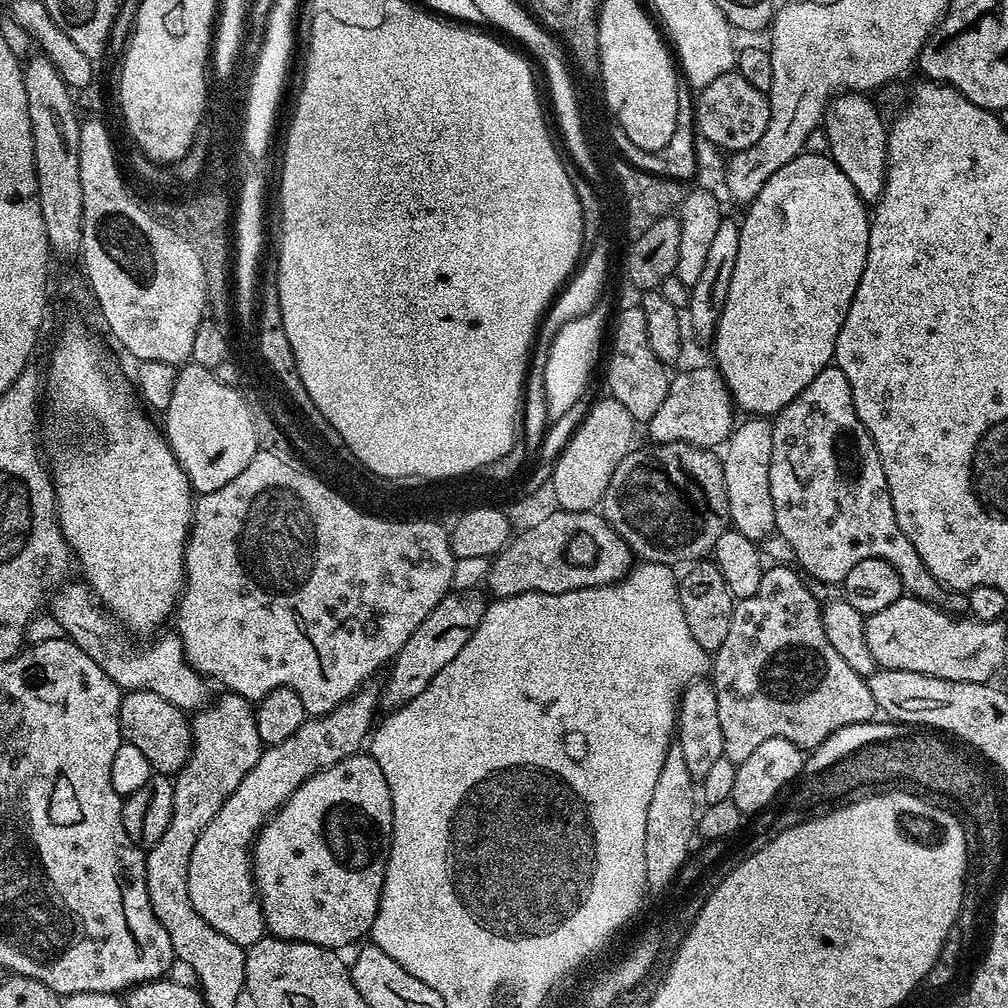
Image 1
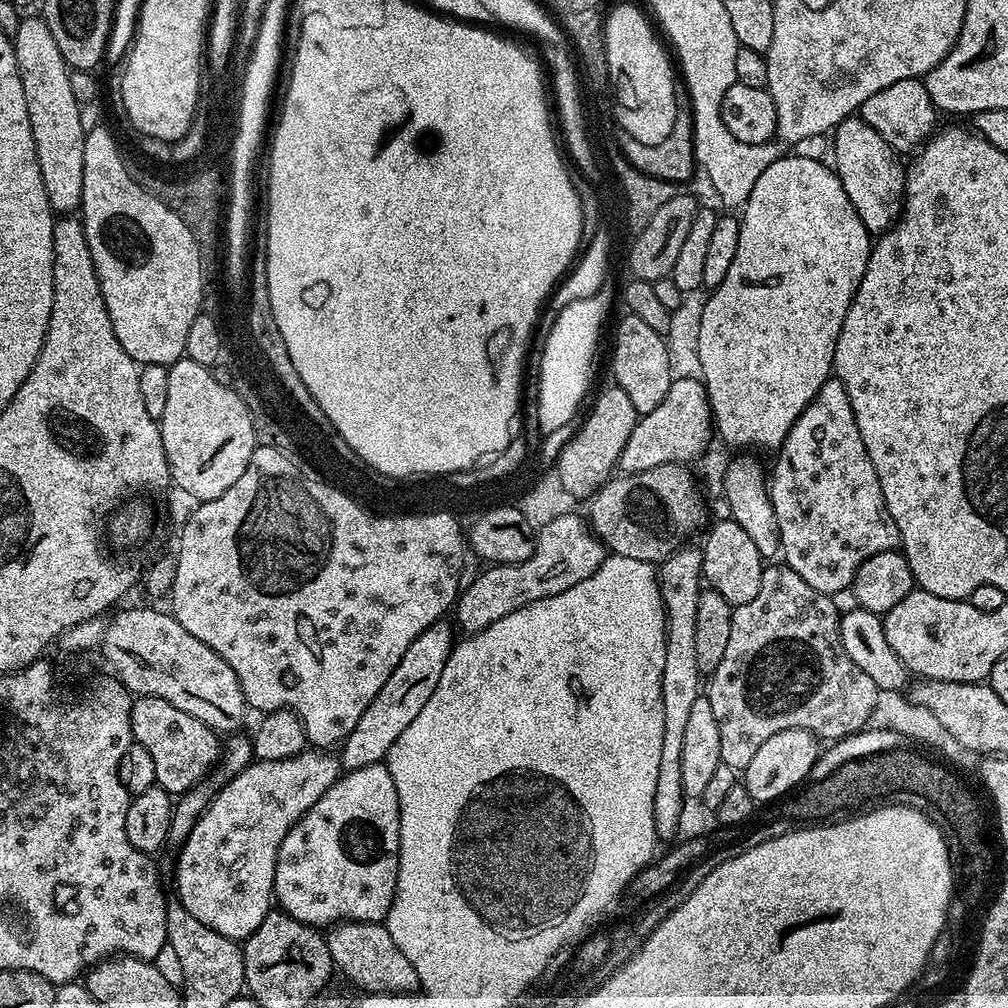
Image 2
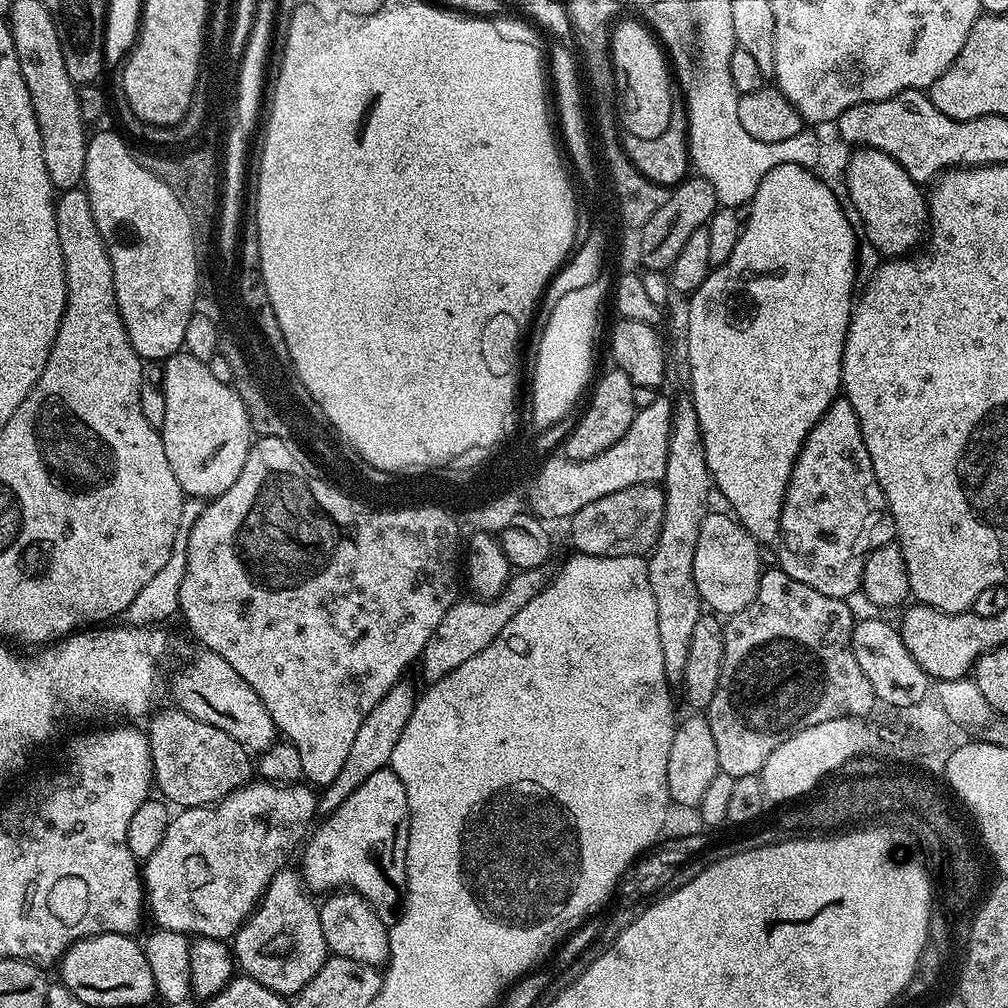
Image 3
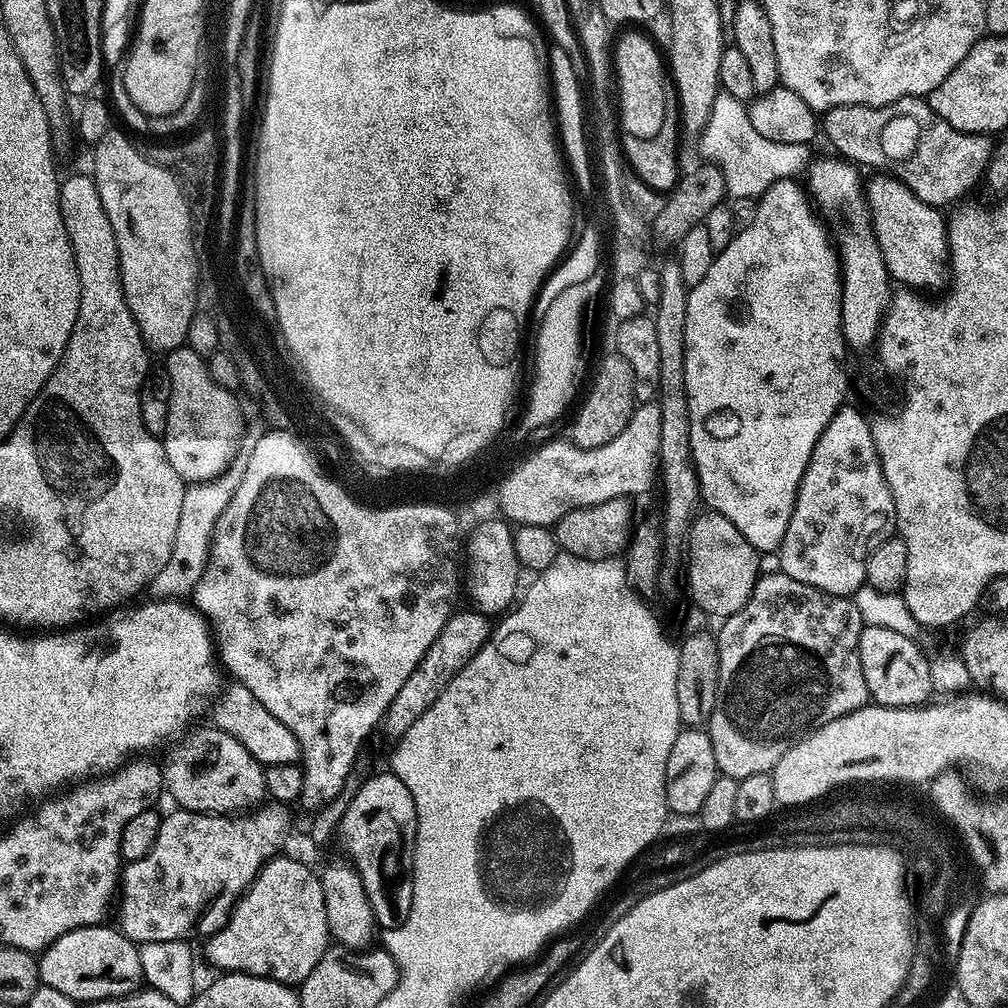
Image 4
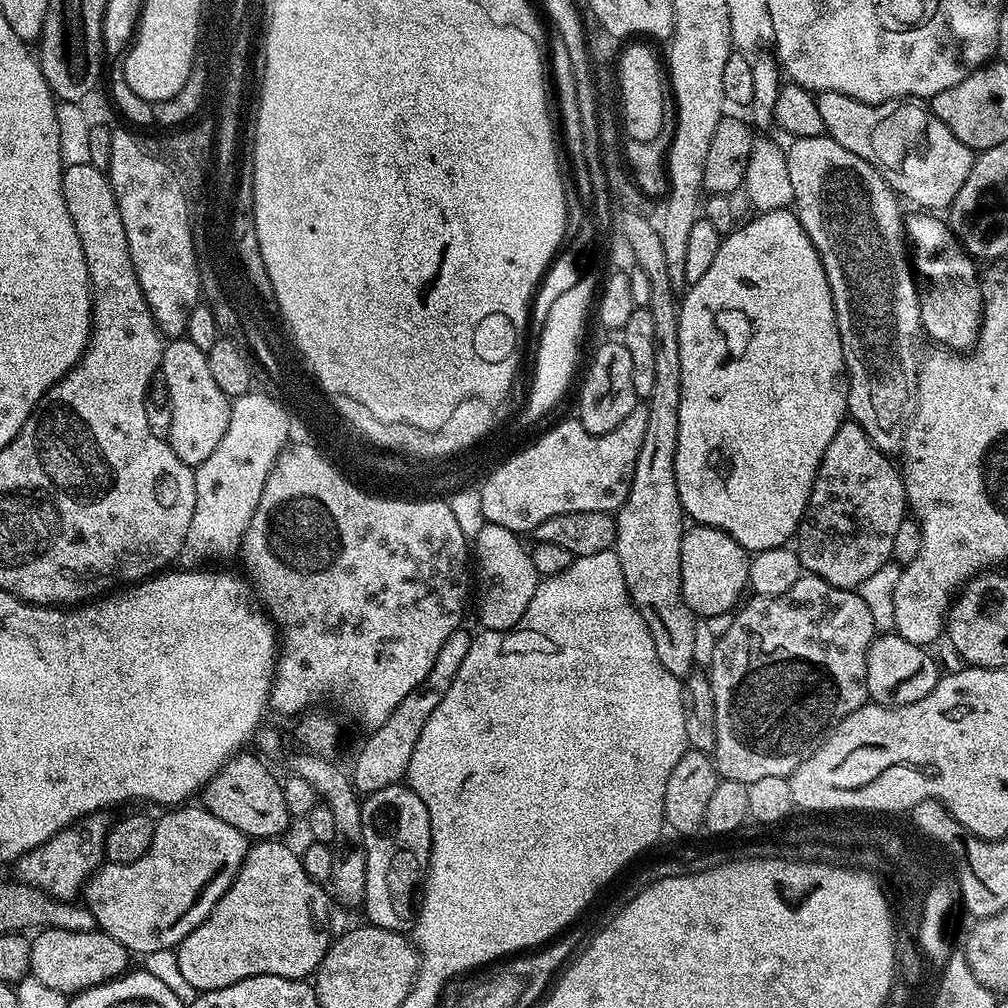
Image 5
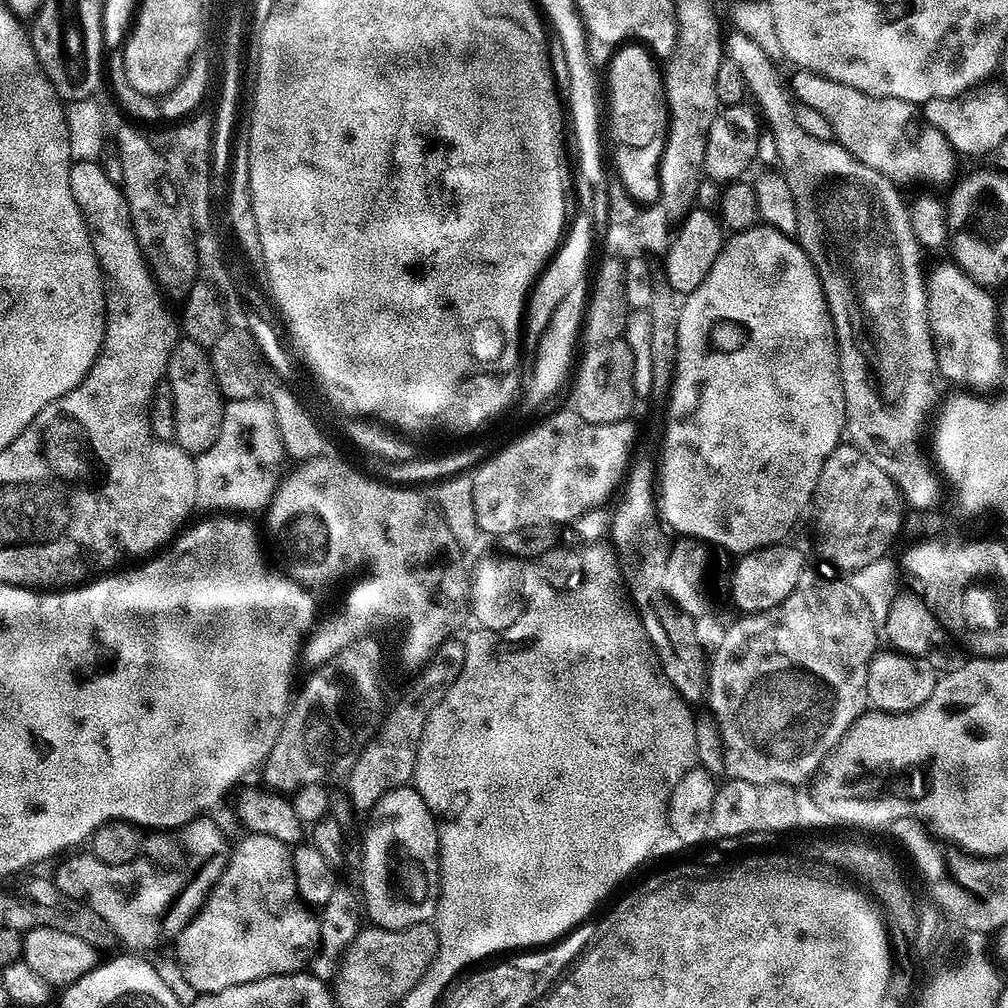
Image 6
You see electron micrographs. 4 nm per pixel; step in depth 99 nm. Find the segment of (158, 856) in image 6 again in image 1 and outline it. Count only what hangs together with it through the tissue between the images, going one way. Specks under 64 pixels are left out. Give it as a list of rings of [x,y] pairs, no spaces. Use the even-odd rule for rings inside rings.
[[[365,686],[325,716],[305,719],[304,724],[286,738],[286,742],[265,747],[254,770],[238,782],[238,790],[230,794],[222,810],[210,818],[210,826],[198,834],[194,854],[190,854],[190,902],[194,902],[194,910],[198,910],[198,914],[218,930],[218,934],[226,934],[230,942],[238,942],[238,946],[246,950],[265,936],[264,911],[252,871],[256,837],[291,798],[294,790],[298,790],[298,786],[346,757],[357,755],[363,744],[365,747],[377,723],[376,707],[379,709],[381,704],[377,689],[375,692],[372,686]]]

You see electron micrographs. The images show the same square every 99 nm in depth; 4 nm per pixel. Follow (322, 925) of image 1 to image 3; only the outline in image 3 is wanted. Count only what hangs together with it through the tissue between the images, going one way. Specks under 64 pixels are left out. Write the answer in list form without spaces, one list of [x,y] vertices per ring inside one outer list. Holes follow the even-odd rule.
[[[391,767],[370,774],[358,790],[315,825],[316,833],[314,828],[307,837],[304,857],[298,865],[305,888],[319,894],[337,890],[357,892],[384,924],[396,924],[404,913],[404,898],[408,894],[406,846],[411,813],[406,786],[402,786]]]

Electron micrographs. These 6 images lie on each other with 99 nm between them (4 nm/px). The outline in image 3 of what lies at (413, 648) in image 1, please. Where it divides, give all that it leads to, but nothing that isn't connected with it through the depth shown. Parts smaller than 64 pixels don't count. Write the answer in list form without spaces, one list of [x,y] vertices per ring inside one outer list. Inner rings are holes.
[[[407,679],[398,681],[394,687],[366,714],[362,726],[358,726],[358,734],[354,737],[354,746],[350,746],[350,754],[346,757],[346,763],[342,765],[342,774],[334,778],[317,797],[317,813],[327,816],[338,808],[354,792],[370,774],[389,767],[394,754],[394,746],[398,746],[398,738],[402,738],[402,730],[406,730],[406,722],[414,714],[414,706],[418,699],[418,690]]]

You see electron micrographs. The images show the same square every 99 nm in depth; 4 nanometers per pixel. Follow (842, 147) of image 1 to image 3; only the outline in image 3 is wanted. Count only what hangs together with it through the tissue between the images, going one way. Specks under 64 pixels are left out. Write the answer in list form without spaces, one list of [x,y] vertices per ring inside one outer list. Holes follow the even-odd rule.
[[[857,147],[848,160],[844,180],[848,183],[848,196],[868,231],[868,240],[884,258],[904,258],[916,248],[926,236],[928,224],[928,201],[921,185],[913,182],[910,174],[880,150]]]

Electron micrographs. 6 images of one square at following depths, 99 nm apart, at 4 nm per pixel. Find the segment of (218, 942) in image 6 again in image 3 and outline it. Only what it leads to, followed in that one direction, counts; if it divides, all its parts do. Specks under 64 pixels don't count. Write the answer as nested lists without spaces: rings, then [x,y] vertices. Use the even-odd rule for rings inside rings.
[[[285,866],[266,886],[264,897],[248,916],[247,922],[237,930],[230,947],[239,971],[257,980],[262,986],[274,990],[285,998],[295,997],[306,982],[322,970],[330,955],[326,938],[322,938],[322,922],[317,901],[304,886],[299,871]]]

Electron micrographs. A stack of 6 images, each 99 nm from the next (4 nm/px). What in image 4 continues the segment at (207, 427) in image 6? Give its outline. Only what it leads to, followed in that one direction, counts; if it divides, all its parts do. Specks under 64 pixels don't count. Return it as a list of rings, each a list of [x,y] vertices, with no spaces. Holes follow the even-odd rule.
[[[175,348],[167,353],[166,360],[166,370],[170,374],[170,418],[162,437],[166,458],[170,458],[170,466],[174,466],[174,470],[178,470],[189,485],[213,480],[233,463],[232,455],[240,440],[240,404],[233,393],[227,392],[218,386],[218,382],[214,382],[214,378],[210,378],[207,359],[192,348]]]

